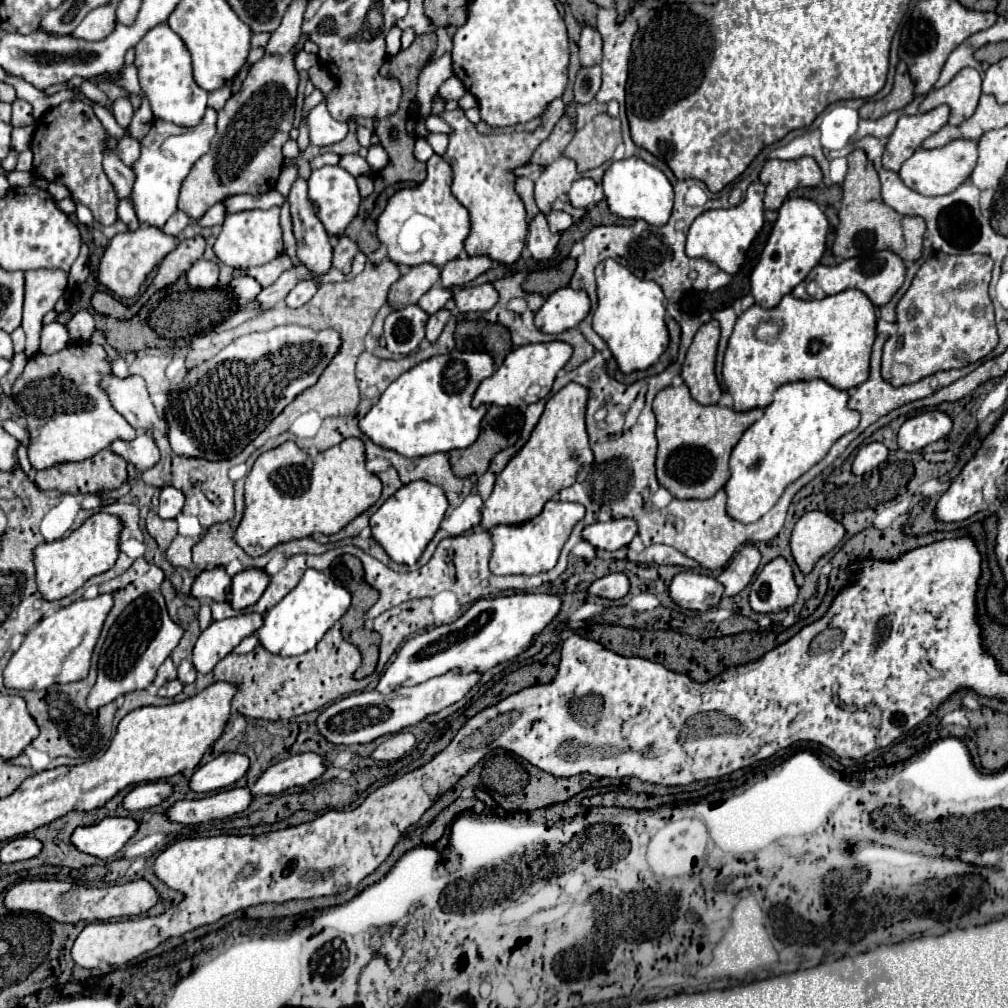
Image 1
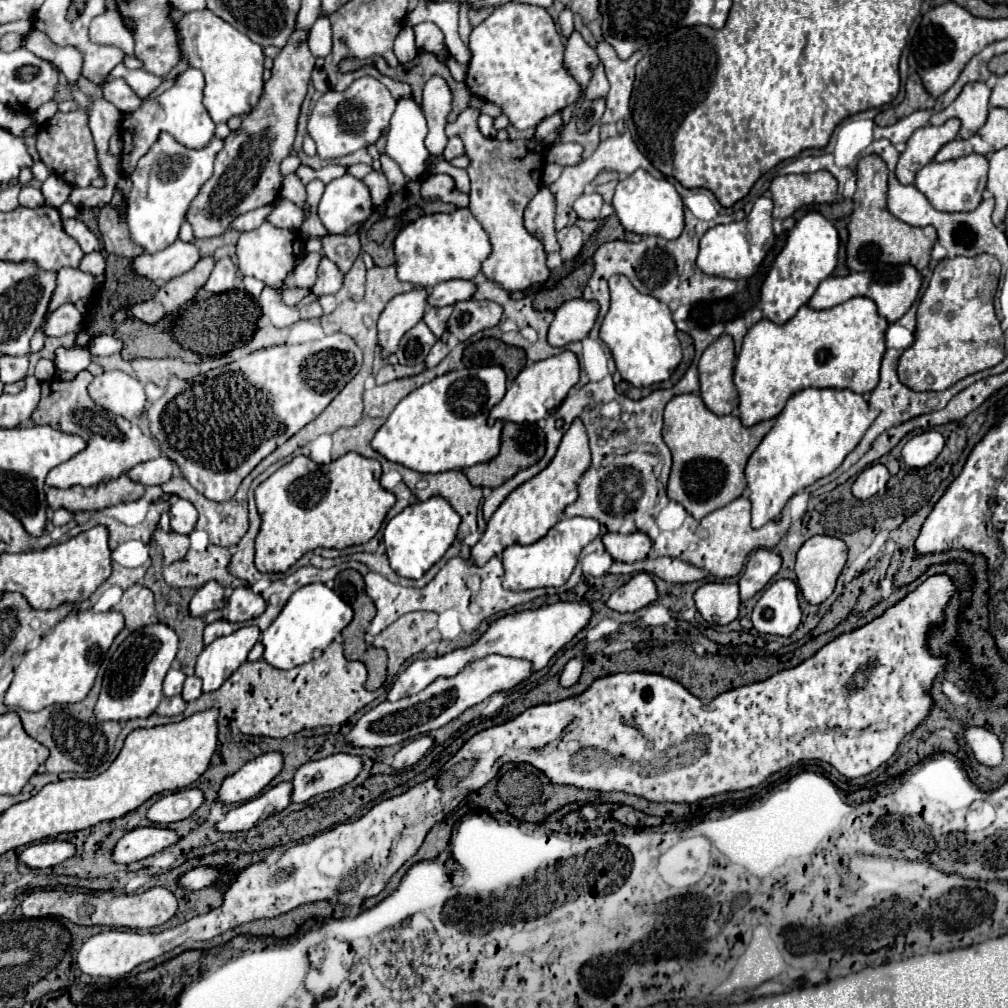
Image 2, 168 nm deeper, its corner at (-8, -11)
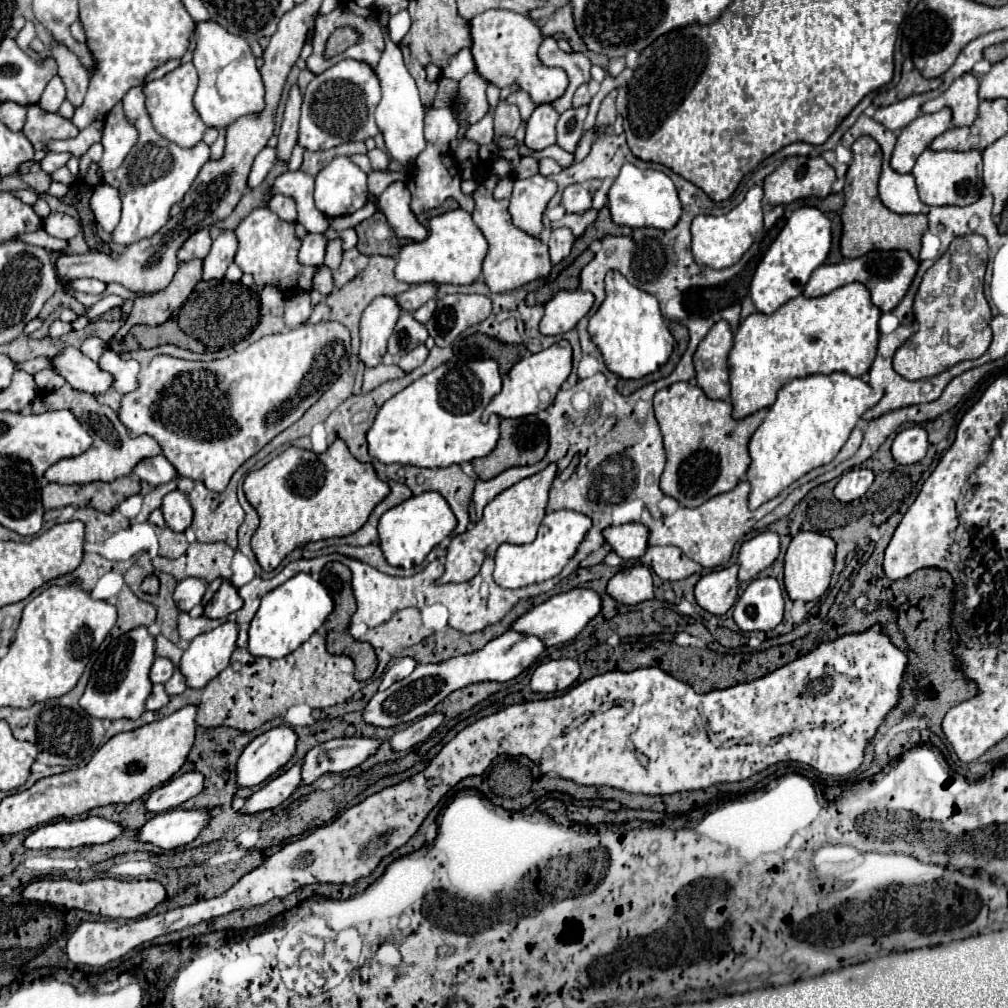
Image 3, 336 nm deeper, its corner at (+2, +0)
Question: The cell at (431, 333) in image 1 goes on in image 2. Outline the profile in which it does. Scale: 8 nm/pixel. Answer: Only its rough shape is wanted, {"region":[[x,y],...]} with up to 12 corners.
{"region":[[438,340],[426,356],[426,366],[434,368],[450,352],[448,344]]}

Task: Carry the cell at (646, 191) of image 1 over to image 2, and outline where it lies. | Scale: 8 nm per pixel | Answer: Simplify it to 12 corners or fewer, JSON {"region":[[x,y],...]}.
{"region":[[642,168],[618,182],[612,206],[628,232],[674,240],[684,204]]}

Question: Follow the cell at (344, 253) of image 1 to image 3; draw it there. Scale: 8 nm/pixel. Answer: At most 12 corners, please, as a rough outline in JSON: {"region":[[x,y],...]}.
{"region":[[358,249],[344,253],[334,271],[334,285],[346,285],[358,275]]}

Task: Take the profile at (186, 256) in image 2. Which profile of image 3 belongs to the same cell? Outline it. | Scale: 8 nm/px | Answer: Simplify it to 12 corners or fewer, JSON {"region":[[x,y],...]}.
{"region":[[208,229],[184,243],[180,261],[204,259],[212,247]]}

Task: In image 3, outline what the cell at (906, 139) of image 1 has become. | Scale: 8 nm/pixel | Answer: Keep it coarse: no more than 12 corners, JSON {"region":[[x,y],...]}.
{"region":[[952,111],[920,115],[906,125],[892,169],[910,173],[918,155],[952,127]]}

